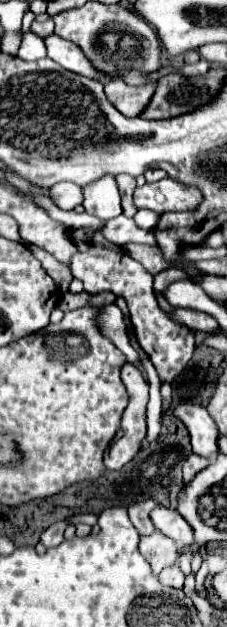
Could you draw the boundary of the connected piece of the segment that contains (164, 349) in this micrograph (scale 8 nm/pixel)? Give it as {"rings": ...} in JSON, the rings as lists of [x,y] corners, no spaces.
{"rings":[[[90,245],[86,251],[78,251],[74,255],[74,261],[70,263],[70,269],[72,269],[72,275],[84,283],[84,289],[88,293],[110,291],[126,299],[140,347],[148,353],[150,361],[154,363],[160,383],[172,383],[174,377],[192,359],[192,353],[196,349],[194,331],[182,325],[174,325],[174,321],[170,321],[168,315],[158,307],[158,301],[152,289],[152,275],[130,255],[116,253],[98,245]]]}

